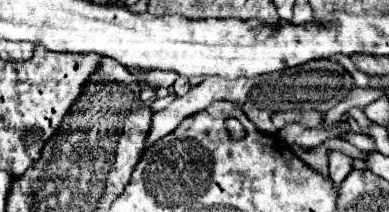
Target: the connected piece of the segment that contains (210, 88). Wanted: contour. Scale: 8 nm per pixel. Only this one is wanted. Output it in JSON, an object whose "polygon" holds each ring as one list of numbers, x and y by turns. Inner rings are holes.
{"polygon":[[309,61,307,65,299,65,295,69,285,69,283,73,269,73,259,77,239,77,235,81,227,81,223,77,207,77,205,83,191,87,191,91,185,97,175,97,175,101,165,107,163,111,153,113,151,133,147,135,147,145,153,145,167,133,171,133,185,117,207,109,213,101,237,101,249,121,255,123,255,127,261,133,275,133,275,127,271,123,271,115,277,111,289,111,289,109,319,109,329,111,335,101,341,101,353,87,353,77,337,63,337,61]]}

